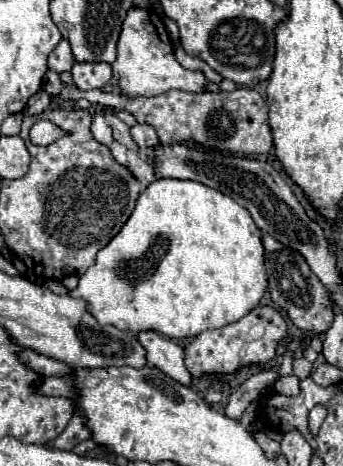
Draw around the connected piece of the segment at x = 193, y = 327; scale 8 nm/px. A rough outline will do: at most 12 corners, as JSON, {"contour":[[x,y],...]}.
{"contour":[[157,179],[69,295],[185,339],[265,289],[261,231]]}

